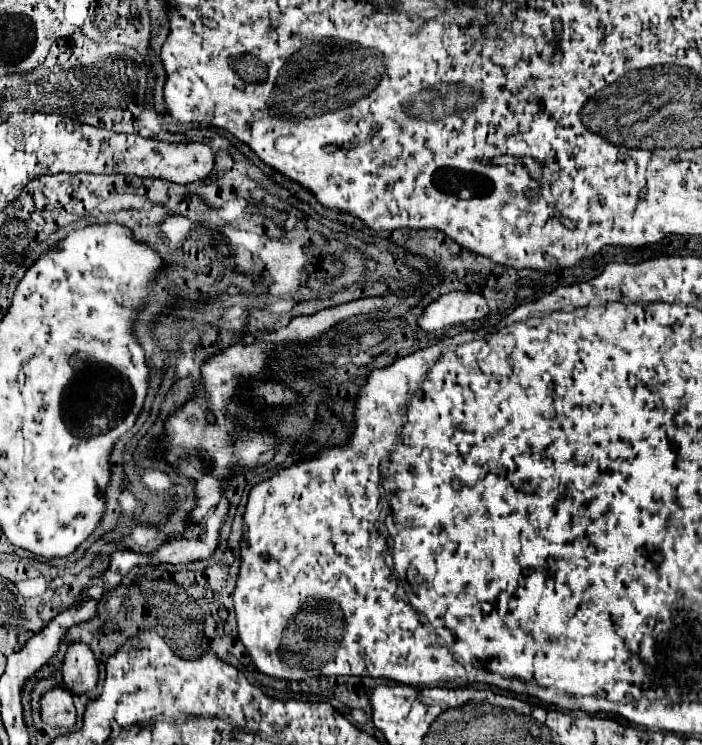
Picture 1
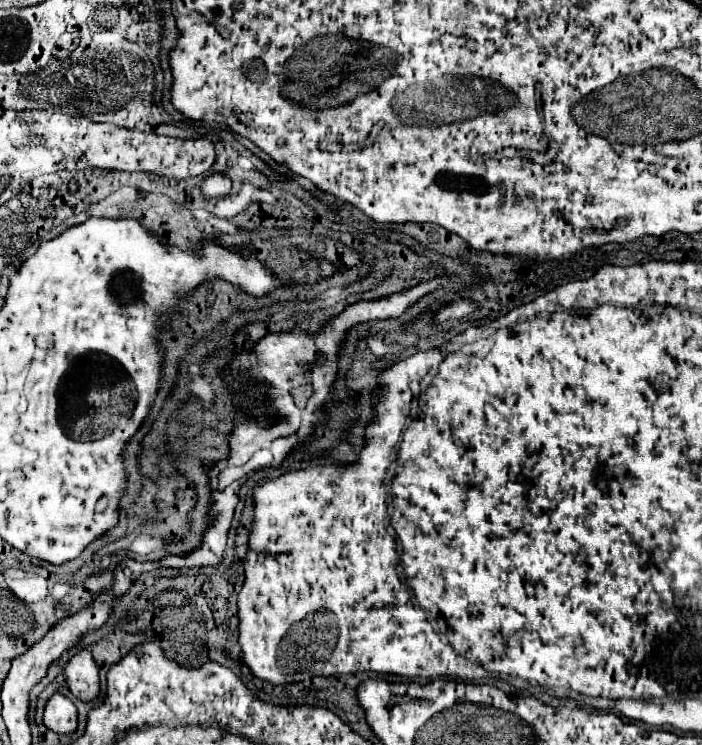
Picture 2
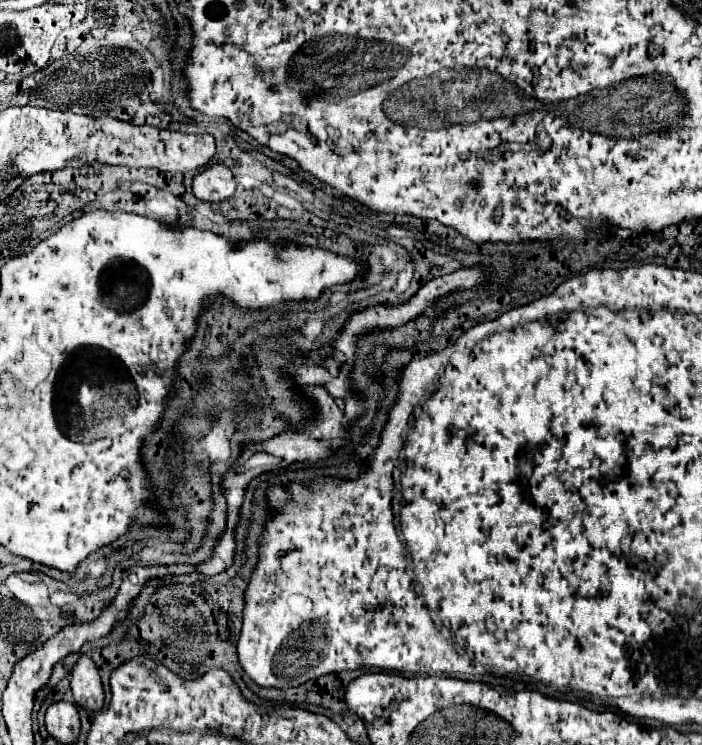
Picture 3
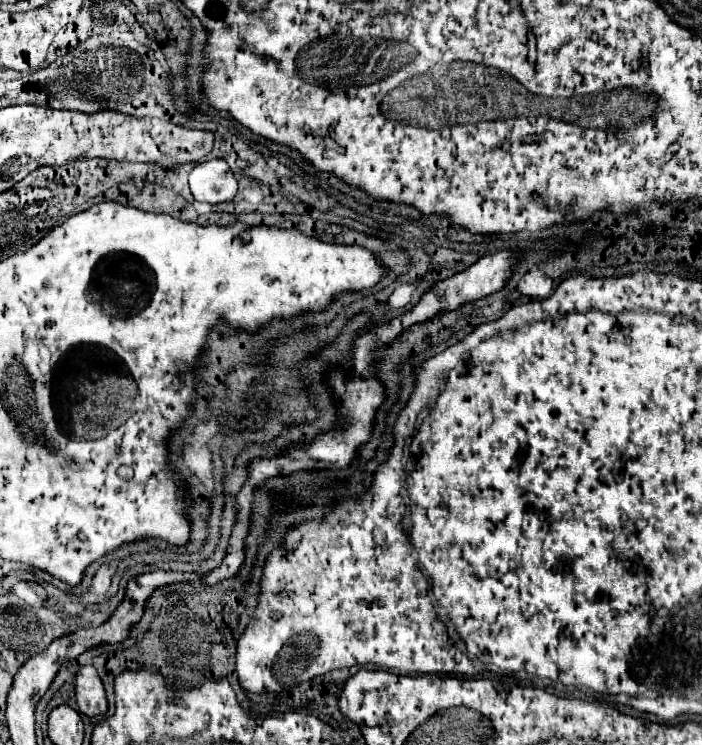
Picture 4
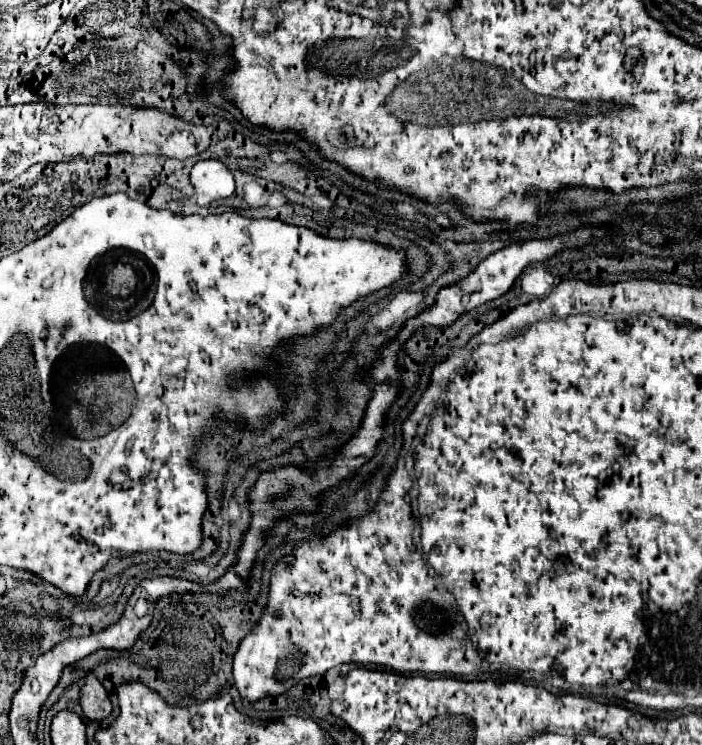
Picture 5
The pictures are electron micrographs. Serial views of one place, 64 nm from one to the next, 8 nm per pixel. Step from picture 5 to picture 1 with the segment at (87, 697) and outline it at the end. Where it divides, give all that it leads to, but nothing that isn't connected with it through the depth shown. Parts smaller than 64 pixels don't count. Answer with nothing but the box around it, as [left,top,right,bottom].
[62,644,98,694]

